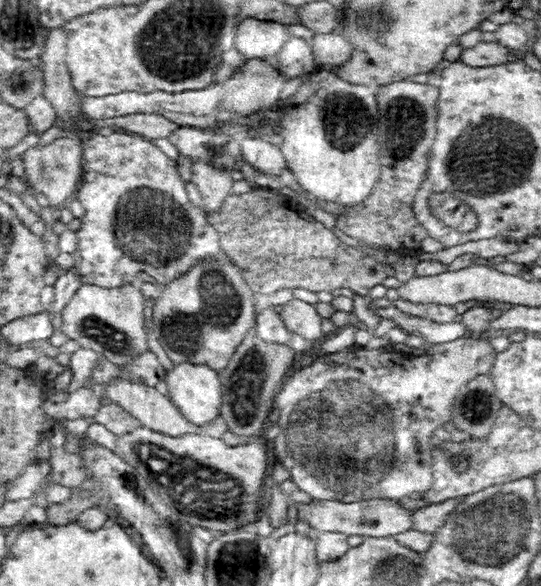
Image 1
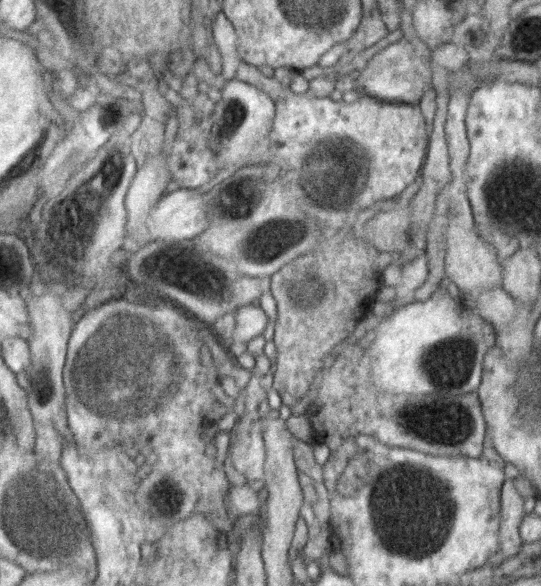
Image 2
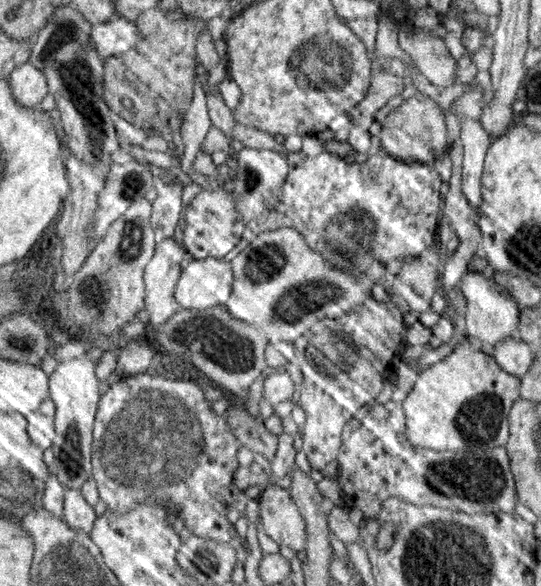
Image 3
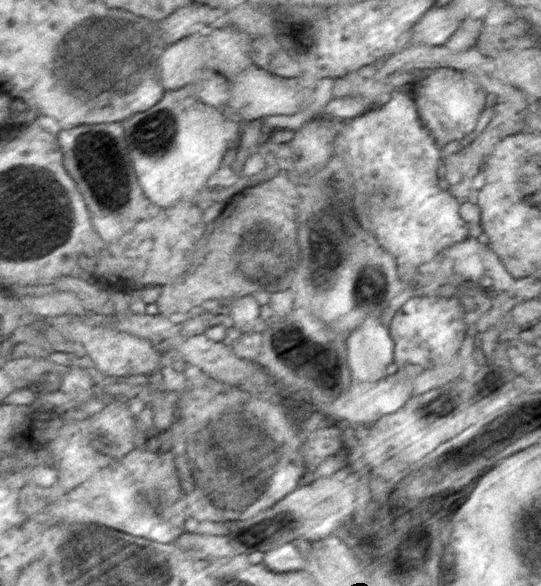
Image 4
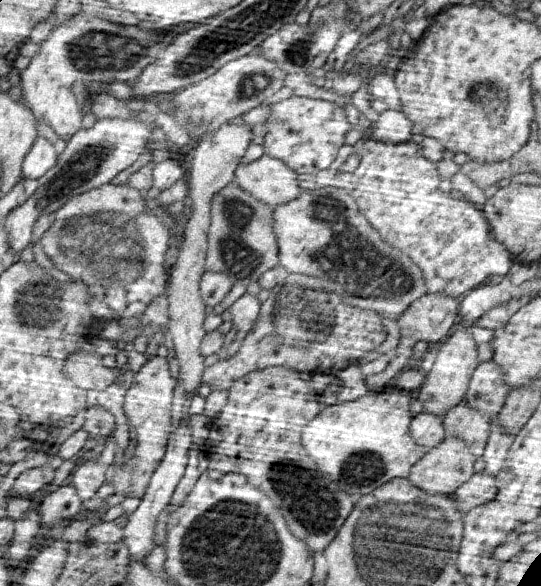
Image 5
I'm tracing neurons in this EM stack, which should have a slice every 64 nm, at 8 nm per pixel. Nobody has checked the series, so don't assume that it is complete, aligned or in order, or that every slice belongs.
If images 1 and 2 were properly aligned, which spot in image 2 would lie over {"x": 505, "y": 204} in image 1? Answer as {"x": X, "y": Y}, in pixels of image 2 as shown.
{"x": 364, "y": 526}

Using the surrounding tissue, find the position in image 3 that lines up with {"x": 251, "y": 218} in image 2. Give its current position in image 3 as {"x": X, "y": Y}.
{"x": 271, "y": 285}

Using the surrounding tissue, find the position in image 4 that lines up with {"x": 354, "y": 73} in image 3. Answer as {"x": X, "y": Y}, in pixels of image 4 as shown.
{"x": 523, "y": 148}

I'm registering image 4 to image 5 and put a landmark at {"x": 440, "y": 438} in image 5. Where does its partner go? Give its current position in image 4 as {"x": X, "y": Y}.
{"x": 216, "y": 76}

